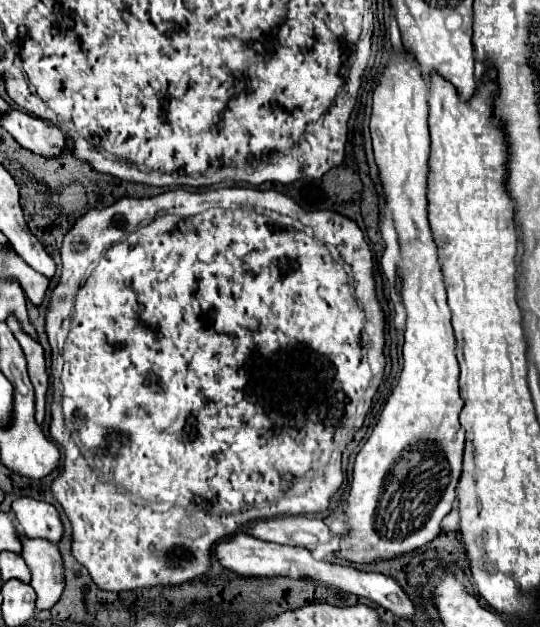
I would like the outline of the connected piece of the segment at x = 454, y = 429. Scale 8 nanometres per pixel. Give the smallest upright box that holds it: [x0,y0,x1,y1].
[339,52,465,564]

